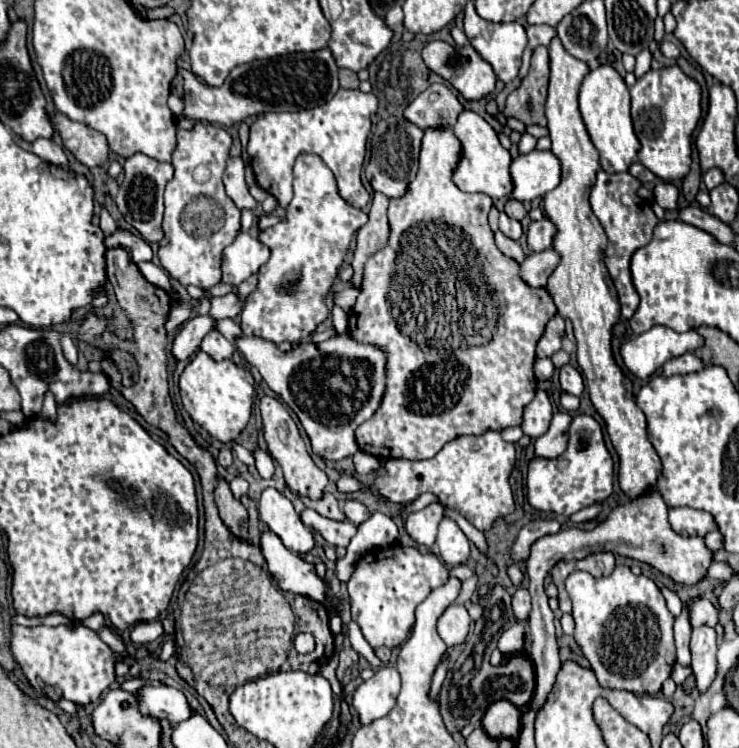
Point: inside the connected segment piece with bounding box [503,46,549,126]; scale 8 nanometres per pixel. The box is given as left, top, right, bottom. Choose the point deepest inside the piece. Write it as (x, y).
(526, 102)

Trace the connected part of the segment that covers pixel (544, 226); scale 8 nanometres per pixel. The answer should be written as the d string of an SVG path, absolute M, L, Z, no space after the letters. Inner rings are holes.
M547 216L539 222L531 222L529 232L527 232L527 242L531 250L541 252L541 250L551 248L553 238L555 238L555 224Z

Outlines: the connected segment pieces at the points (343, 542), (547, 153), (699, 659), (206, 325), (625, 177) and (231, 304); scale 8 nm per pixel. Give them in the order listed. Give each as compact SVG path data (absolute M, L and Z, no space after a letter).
M305 508L305 512L301 514L301 520L305 526L315 528L333 546L347 546L351 542L351 538L355 536L355 530L357 530L357 526L349 520L343 520L343 522L329 520L329 518L325 518L325 516L317 514L315 510L309 510L309 508Z
M533 150L511 162L511 176L515 188L509 198L521 202L541 198L561 182L561 162L551 150Z
M711 626L693 628L691 636L691 656L693 656L693 674L697 678L697 690L705 692L715 680L717 670L717 634Z
M195 316L195 318L187 320L185 326L181 328L181 332L177 334L175 342L173 342L173 354L175 354L175 358L177 360L191 358L199 350L201 340L213 328L217 328L217 322L211 316Z
M605 170L597 172L597 180L591 188L591 208L593 208L595 216L599 218L603 230L609 238L609 244L605 250L605 266L607 266L607 270L615 282L615 288L619 292L621 314L625 318L631 318L633 312L637 310L637 304L639 304L639 296L637 296L633 282L631 282L629 260L631 260L635 250L639 250L641 246L651 242L653 228L659 222L655 212L651 210L651 206L643 204L643 200L637 196L637 188L641 188L641 182L637 178L633 178L633 194L631 194L631 174L627 174L627 172L607 174Z
M229 292L219 298L211 298L211 312L209 314L215 320L235 318L239 314L239 310L243 310L243 300L235 292Z

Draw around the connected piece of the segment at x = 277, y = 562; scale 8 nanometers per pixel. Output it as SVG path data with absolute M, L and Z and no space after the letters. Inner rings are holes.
M263 532L261 550L269 564L269 572L277 580L277 586L281 590L301 594L317 602L325 602L329 592L329 582L317 576L315 566L311 562L287 550L277 534Z

